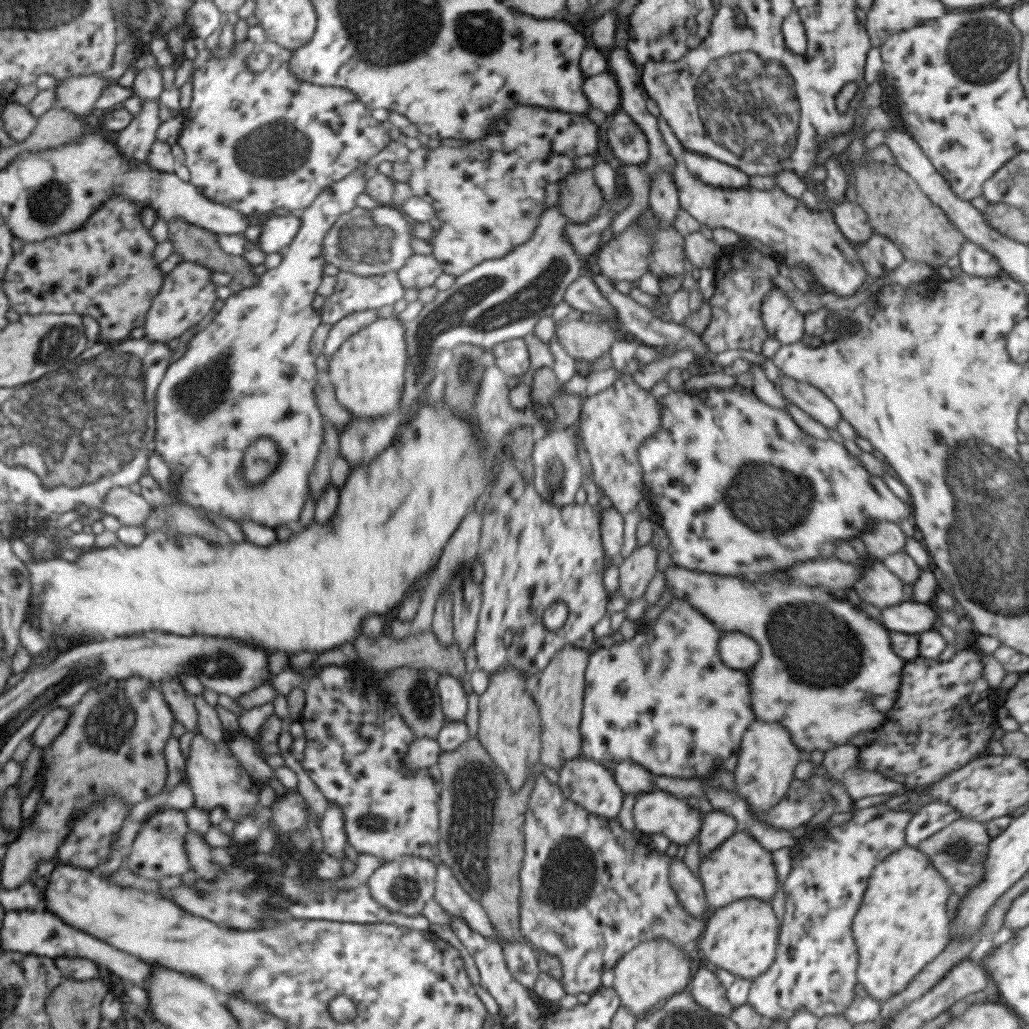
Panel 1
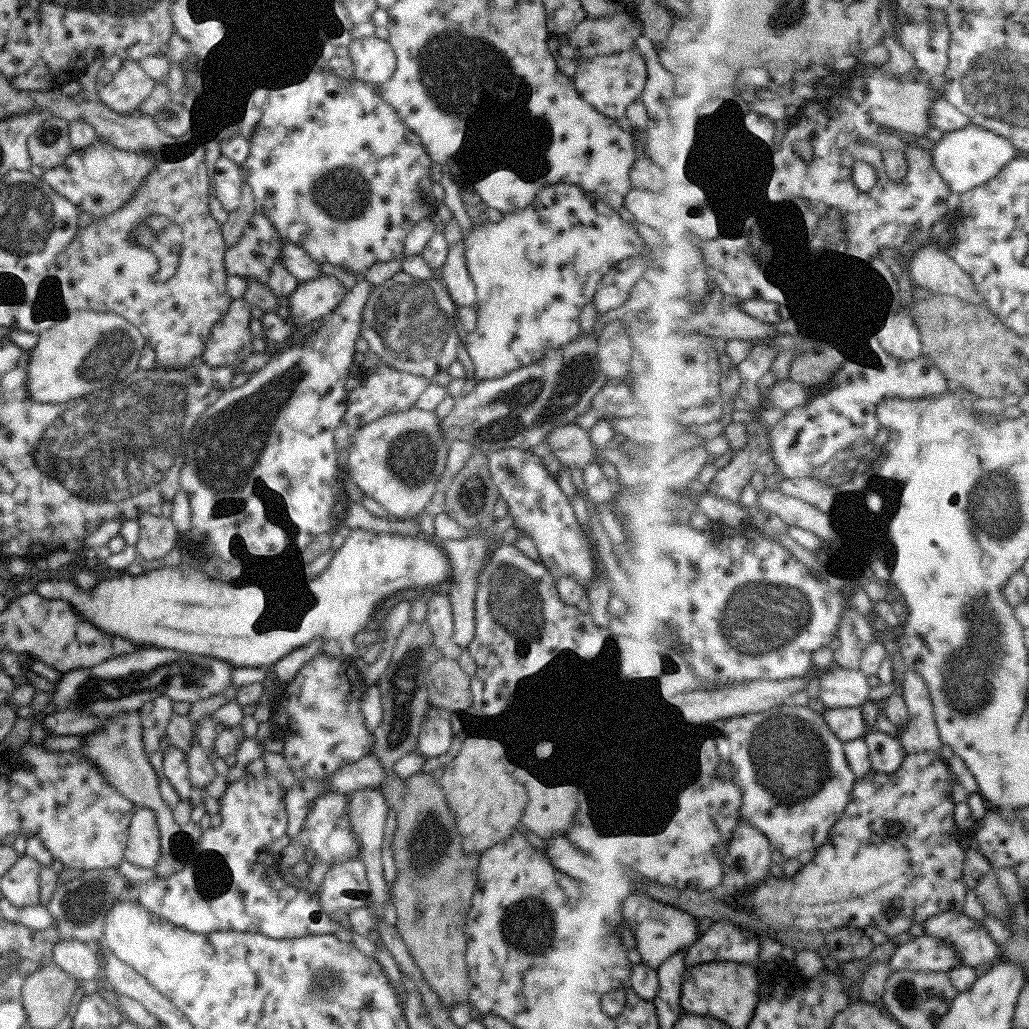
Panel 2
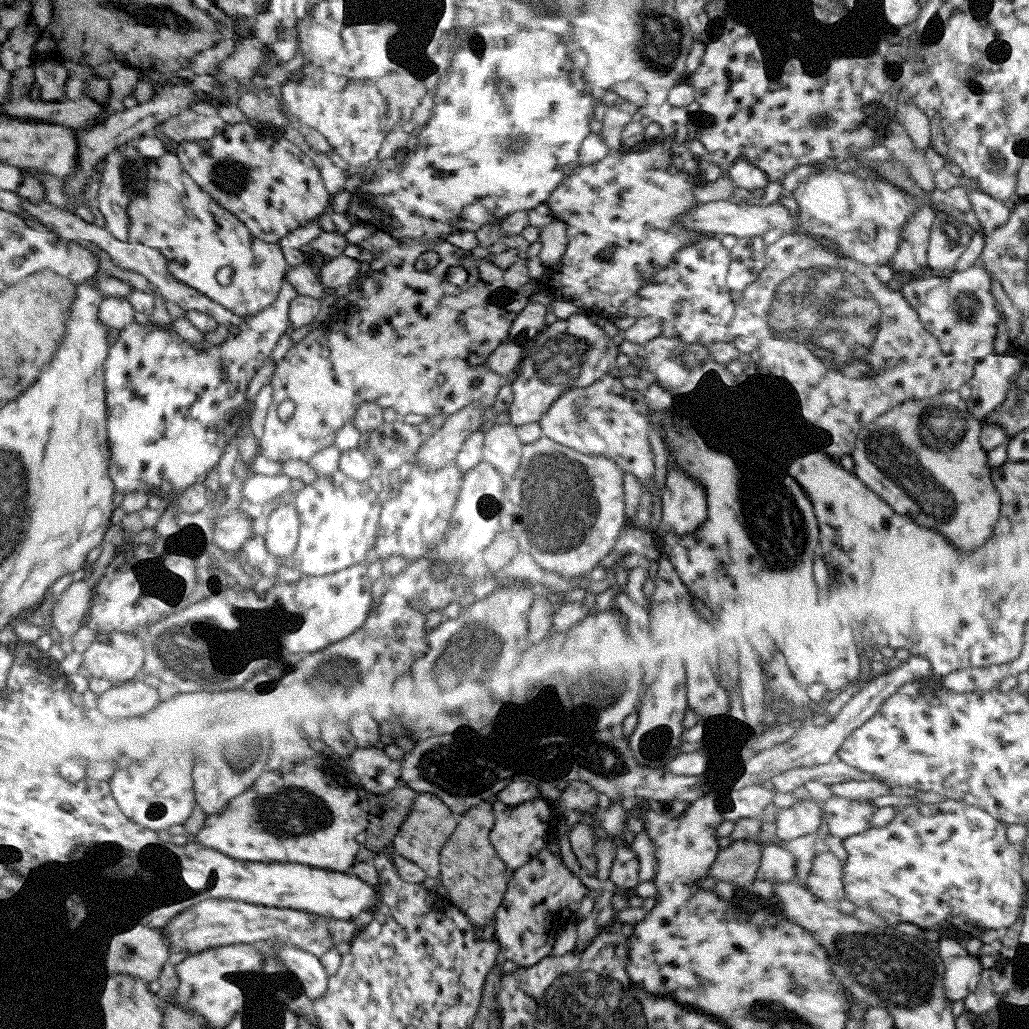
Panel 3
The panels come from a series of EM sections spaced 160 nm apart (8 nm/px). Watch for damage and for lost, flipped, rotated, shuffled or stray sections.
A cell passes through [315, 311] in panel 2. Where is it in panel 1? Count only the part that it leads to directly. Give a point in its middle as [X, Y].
[280, 229]

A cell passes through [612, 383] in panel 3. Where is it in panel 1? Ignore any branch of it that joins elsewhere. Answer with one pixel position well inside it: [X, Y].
[357, 293]

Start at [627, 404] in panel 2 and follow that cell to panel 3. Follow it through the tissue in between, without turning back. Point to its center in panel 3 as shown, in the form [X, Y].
[393, 445]

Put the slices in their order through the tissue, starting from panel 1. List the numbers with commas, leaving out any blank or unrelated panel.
1, 2, 3

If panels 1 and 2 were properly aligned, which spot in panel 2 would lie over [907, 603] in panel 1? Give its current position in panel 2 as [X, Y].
[870, 710]

